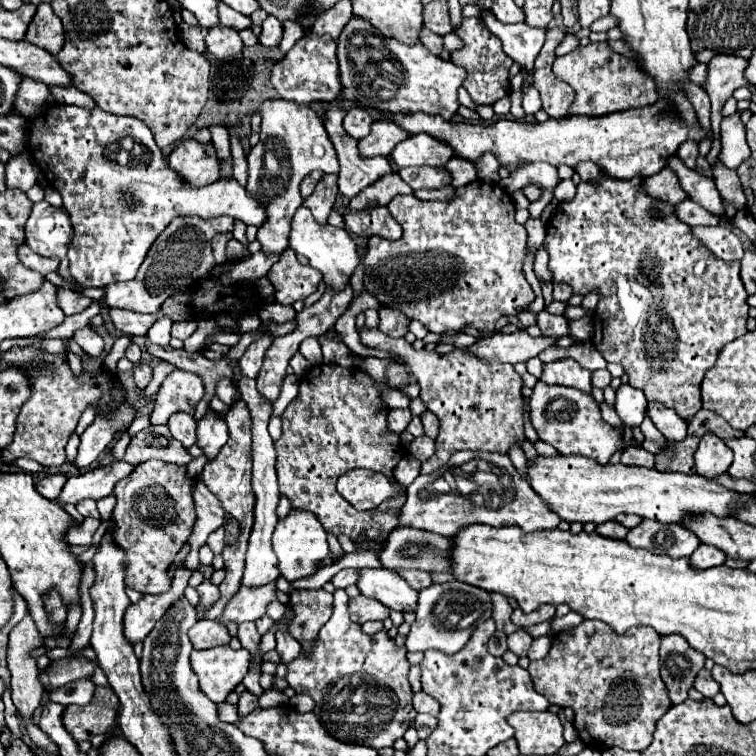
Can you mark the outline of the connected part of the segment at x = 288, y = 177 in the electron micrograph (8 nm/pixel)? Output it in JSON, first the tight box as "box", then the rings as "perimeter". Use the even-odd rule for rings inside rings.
{"box":[247,101,339,255],"perimeter":[[[265,101],[261,105],[261,141],[247,155],[249,181],[247,191],[265,203],[265,223],[259,227],[257,241],[267,255],[281,255],[289,247],[289,223],[303,203],[299,183],[315,169],[337,173],[339,163],[333,143],[325,131],[323,121],[307,107],[289,101]]]}

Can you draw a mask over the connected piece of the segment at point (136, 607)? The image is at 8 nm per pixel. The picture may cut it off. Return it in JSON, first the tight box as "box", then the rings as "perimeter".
{"box":[125,567,191,643],"perimeter":[[[179,567],[175,573],[169,591],[160,594],[144,594],[137,603],[131,603],[125,611],[125,637],[135,643],[143,641],[153,625],[163,617],[177,599],[183,597],[183,591],[187,587],[187,581],[191,577],[191,571]]]}

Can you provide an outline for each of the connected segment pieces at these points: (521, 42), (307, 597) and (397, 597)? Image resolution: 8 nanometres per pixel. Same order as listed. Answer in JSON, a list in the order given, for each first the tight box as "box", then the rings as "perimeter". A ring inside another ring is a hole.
[{"box":[481,7,545,83],"perimeter":[[[483,7],[481,9],[481,19],[487,25],[487,29],[497,35],[503,43],[503,51],[517,61],[521,67],[529,69],[529,83],[531,83],[531,71],[533,71],[533,61],[537,53],[541,51],[545,43],[545,31],[543,27],[529,27],[527,23],[515,23],[515,25],[503,25],[501,21],[495,19],[491,9]]]},{"box":[289,589,333,649],"perimeter":[[[323,589],[293,591],[291,607],[295,609],[295,619],[289,625],[289,635],[295,637],[301,647],[311,649],[311,641],[331,617],[333,595],[325,593]]]},{"box":[357,569,417,611],"perimeter":[[[359,569],[357,587],[361,595],[377,599],[395,611],[415,609],[417,605],[417,591],[413,591],[399,573],[389,569]]]}]

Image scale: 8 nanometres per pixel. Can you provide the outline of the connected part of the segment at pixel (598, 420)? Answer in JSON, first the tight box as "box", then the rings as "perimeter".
{"box":[529,381,623,463],"perimeter":[[[537,381],[533,395],[529,397],[529,417],[539,439],[553,445],[561,455],[585,455],[597,463],[609,463],[611,455],[623,447],[621,431],[603,421],[595,399],[573,387]]]}

